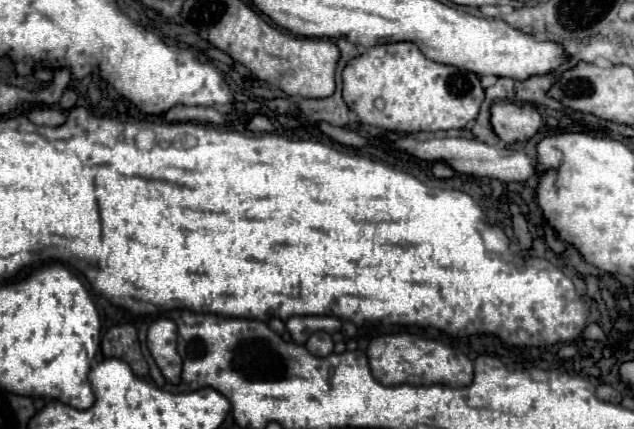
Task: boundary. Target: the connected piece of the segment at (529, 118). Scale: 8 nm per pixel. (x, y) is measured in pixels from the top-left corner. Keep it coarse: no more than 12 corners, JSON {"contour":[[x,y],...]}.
{"contour":[[498,102],[492,126],[504,144],[526,142],[542,126],[532,104]]}

